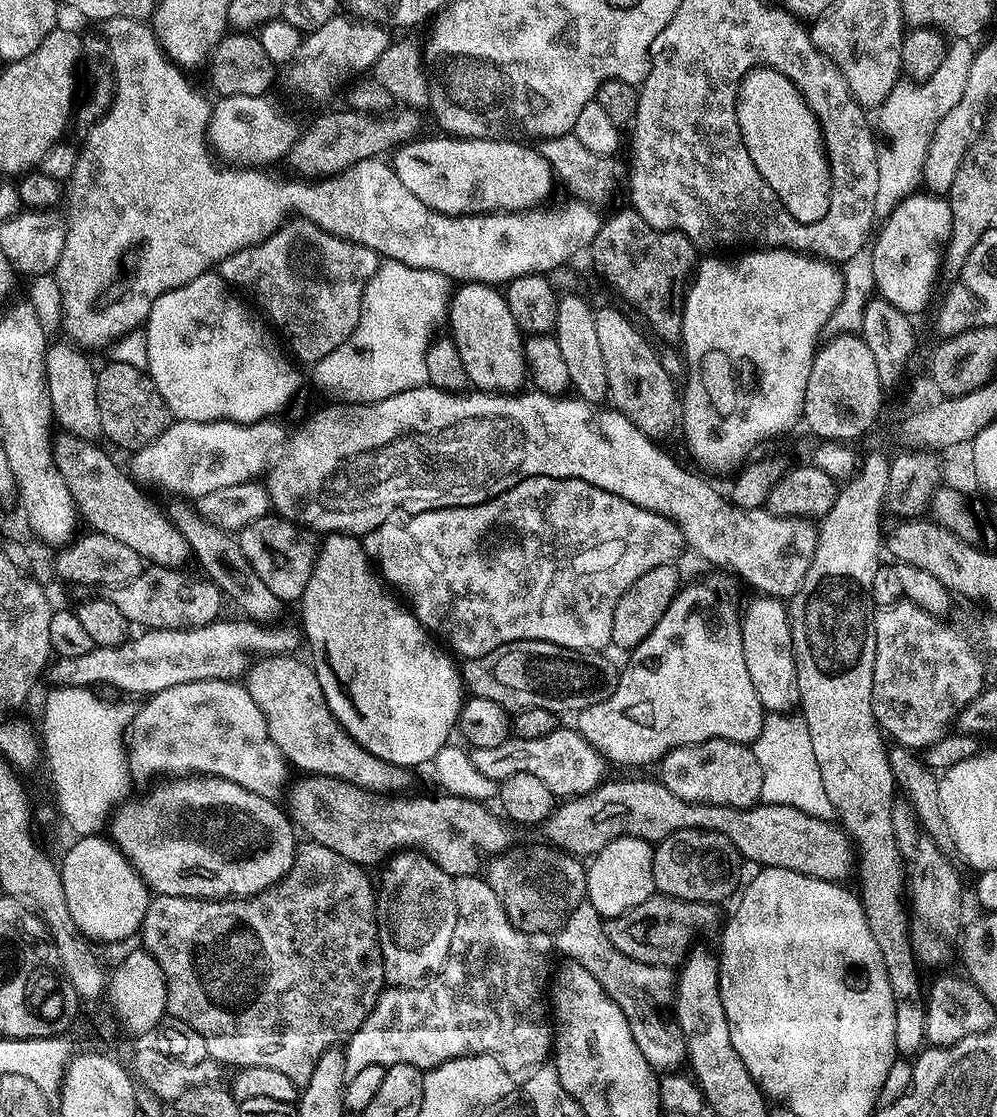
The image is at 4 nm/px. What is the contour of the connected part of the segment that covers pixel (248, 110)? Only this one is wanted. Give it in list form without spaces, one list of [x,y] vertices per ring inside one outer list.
[[[234,94],[220,96],[212,104],[212,113],[208,118],[206,140],[211,151],[219,155],[228,166],[240,170],[260,170],[264,164],[272,164],[275,160],[283,161],[288,155],[298,135],[298,127],[288,116],[283,116],[268,101],[267,95],[251,96],[250,94]]]

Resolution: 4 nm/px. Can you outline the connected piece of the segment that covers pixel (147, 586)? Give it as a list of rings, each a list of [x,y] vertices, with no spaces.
[[[157,564],[146,566],[134,578],[130,578],[122,586],[124,600],[119,601],[122,614],[126,614],[129,625],[139,627],[144,630],[154,628],[197,628],[212,623],[221,615],[220,600],[222,593],[220,587],[207,578],[201,578],[199,575],[187,576],[187,571],[178,568],[163,568]]]

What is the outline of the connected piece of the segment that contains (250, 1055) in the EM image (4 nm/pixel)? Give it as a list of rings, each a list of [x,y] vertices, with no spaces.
[[[304,842],[297,847],[296,860],[290,866],[290,870],[285,876],[281,877],[276,884],[271,884],[269,888],[261,892],[255,892],[253,896],[243,898],[201,898],[198,896],[183,897],[182,902],[177,902],[172,898],[152,898],[149,899],[148,909],[146,910],[146,918],[142,925],[142,947],[144,951],[149,952],[154,958],[154,962],[158,964],[164,975],[164,985],[166,986],[166,1012],[167,1015],[178,1018],[182,1022],[186,1022],[190,1026],[194,1026],[194,1030],[198,1030],[198,1034],[202,1034],[203,1040],[206,1042],[206,1050],[209,1057],[215,1060],[217,1065],[224,1066],[229,1064],[229,1069],[245,1068],[246,1066],[270,1066],[274,1070],[278,1070],[281,1074],[286,1074],[286,1078],[290,1078],[290,1082],[294,1082],[298,1086],[303,1086],[306,1082],[310,1082],[310,1076],[314,1074],[316,1060],[322,1054],[326,1054],[332,1048],[343,1045],[358,1030],[358,1026],[362,1026],[362,1022],[366,1022],[366,1018],[370,1014],[370,1010],[374,1010],[374,1006],[378,1002],[380,993],[385,991],[386,981],[384,979],[384,968],[382,967],[382,950],[380,949],[380,935],[376,929],[376,888],[368,881],[368,876],[363,867],[354,862],[350,862],[346,858],[342,858],[342,854],[338,854],[334,850],[330,850],[321,844],[313,844]]]

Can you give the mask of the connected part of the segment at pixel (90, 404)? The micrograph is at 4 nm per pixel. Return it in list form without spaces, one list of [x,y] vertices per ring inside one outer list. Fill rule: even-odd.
[[[53,343],[48,353],[44,355],[44,369],[48,393],[52,403],[52,418],[60,424],[65,433],[77,436],[83,440],[99,441],[102,436],[102,417],[98,415],[96,401],[96,373],[97,369],[87,360],[85,353],[71,343]]]

